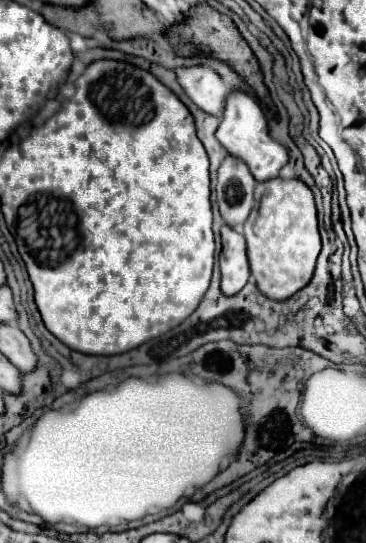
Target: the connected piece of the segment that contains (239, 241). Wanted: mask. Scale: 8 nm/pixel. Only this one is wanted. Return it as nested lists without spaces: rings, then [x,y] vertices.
[[[222,225],[222,251],[218,261],[222,271],[222,291],[226,295],[238,293],[250,277],[250,265],[246,257],[246,241],[230,225]]]

